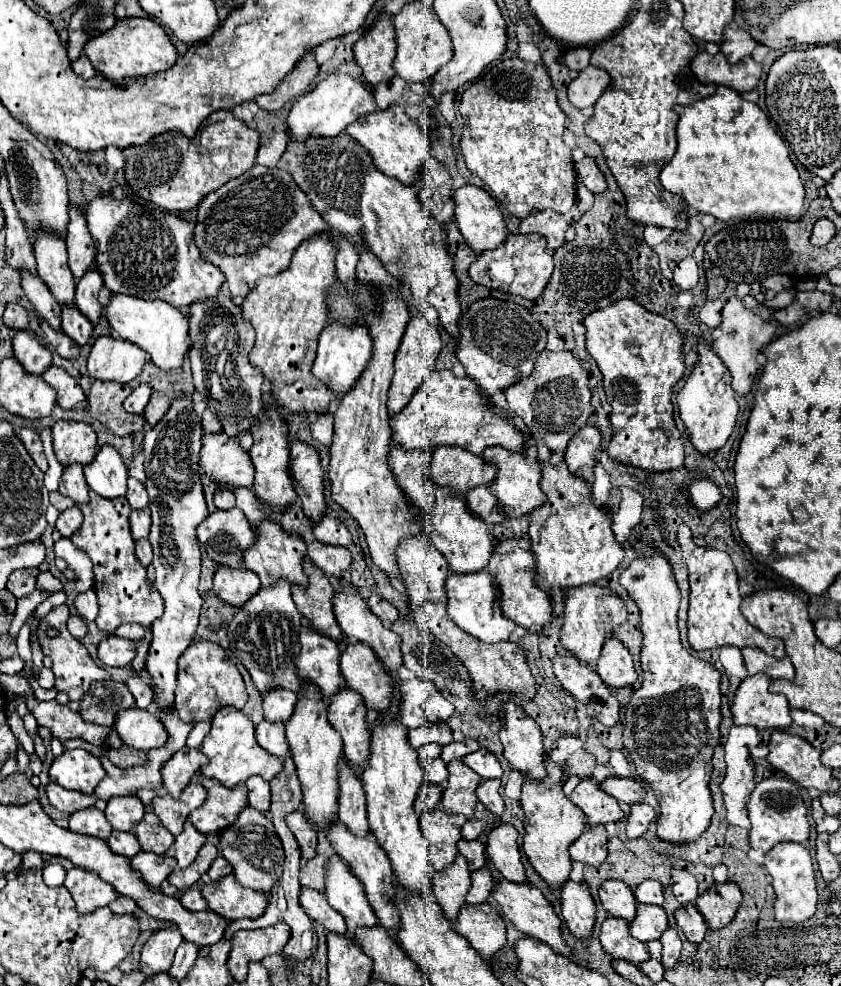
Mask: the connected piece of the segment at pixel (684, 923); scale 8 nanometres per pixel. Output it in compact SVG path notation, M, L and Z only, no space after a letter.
M687 903L687 905L679 907L675 911L675 919L677 919L679 929L683 931L683 935L691 943L701 943L703 941L705 931L707 931L707 925L705 925L705 919L701 917L699 909L693 903Z

